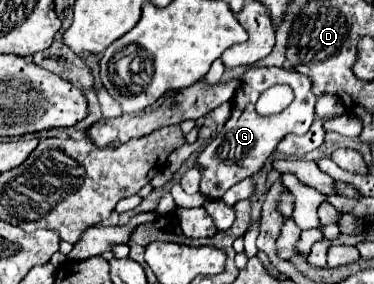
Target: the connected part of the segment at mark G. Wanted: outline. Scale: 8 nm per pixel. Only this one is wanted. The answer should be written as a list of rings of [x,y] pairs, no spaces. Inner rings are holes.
[[[264,66],[248,68],[240,88],[236,90],[236,94],[232,98],[232,112],[230,112],[228,122],[198,156],[198,164],[204,168],[200,192],[206,194],[208,198],[218,200],[230,186],[234,186],[236,182],[258,172],[286,134],[306,134],[310,130],[310,126],[316,118],[314,104],[316,104],[316,96],[312,92],[312,82],[308,76],[294,72],[294,70],[286,70],[286,68],[264,68]],[[274,84],[292,86],[294,102],[280,114],[260,116],[254,110],[254,104],[256,104],[258,96]]]

